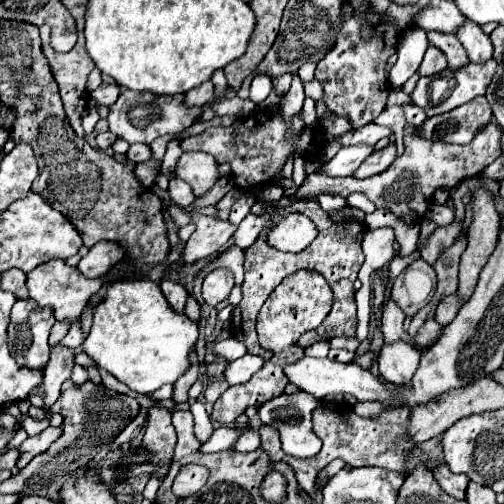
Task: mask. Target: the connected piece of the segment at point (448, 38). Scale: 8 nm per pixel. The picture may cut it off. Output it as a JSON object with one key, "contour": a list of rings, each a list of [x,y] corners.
{"contour":[[[428,33],[428,41],[436,47],[440,47],[440,51],[446,55],[448,59],[448,67],[450,69],[462,69],[470,63],[464,47],[460,45],[456,35],[444,35],[444,33]]]}

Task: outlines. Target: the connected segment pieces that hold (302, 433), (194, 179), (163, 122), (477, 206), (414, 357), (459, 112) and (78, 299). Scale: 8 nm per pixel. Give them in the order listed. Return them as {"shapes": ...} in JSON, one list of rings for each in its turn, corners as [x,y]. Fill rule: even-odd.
{"shapes":[[[[304,391],[294,393],[294,395],[284,393],[284,395],[278,395],[270,401],[266,401],[264,405],[260,405],[258,407],[258,417],[264,425],[270,425],[270,427],[278,429],[284,453],[302,459],[302,457],[312,457],[320,451],[320,439],[312,431],[312,411],[318,405],[320,405],[320,401],[314,395],[308,395]]],[[[186,151],[180,155],[176,163],[176,177],[184,179],[190,187],[194,197],[204,197],[206,191],[210,191],[216,181],[220,179],[218,173],[218,161],[202,151]]],[[[124,91],[118,101],[110,107],[108,123],[110,131],[128,143],[146,143],[150,145],[156,137],[166,133],[178,133],[192,125],[200,115],[198,107],[190,107],[184,101],[184,93],[180,95],[154,95],[150,91]]],[[[484,189],[472,193],[474,199],[474,221],[468,229],[468,247],[460,261],[460,287],[458,295],[466,301],[478,281],[482,267],[492,255],[500,235],[500,213],[494,209],[492,195]]],[[[398,339],[396,343],[386,343],[382,345],[378,355],[380,375],[394,385],[410,383],[412,375],[416,373],[420,355],[422,355],[420,349],[408,341]]],[[[476,97],[444,115],[428,117],[420,127],[418,135],[432,141],[468,145],[482,127],[490,123],[492,109],[486,97]]],[[[52,259],[48,263],[42,263],[40,267],[32,269],[30,273],[26,273],[26,287],[30,291],[30,297],[40,305],[40,307],[52,307],[54,317],[58,321],[68,319],[68,321],[76,321],[84,309],[84,305],[88,303],[90,295],[94,295],[106,279],[104,276],[98,279],[86,279],[76,267],[68,267],[62,259]]]]}

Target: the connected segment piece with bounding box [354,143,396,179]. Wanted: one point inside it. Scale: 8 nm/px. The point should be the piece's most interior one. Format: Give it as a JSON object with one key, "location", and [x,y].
{"location":[382,159]}

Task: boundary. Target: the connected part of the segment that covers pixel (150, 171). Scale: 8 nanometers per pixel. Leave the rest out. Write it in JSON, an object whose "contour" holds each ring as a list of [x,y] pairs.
{"contour":[[[150,159],[150,161],[138,163],[134,173],[136,173],[136,179],[140,181],[140,185],[152,187],[152,185],[154,185],[154,175],[156,175],[156,171],[158,171],[158,165],[154,163],[154,159]]]}

